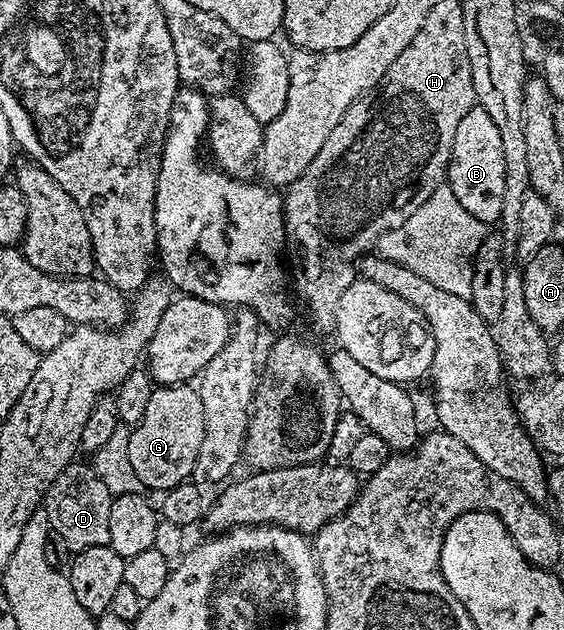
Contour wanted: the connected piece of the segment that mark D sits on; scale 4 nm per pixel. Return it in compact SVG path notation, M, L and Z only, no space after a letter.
M82 460L70 462L47 489L45 513L50 533L54 537L56 534L71 552L109 546L109 508L112 497L109 488L105 488L105 484L101 484L96 476L94 465L87 463L86 466Z

